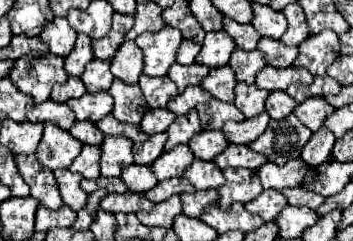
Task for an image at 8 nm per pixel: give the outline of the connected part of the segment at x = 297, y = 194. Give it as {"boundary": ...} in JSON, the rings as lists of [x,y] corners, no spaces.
{"boundary":[[[294,187],[294,189],[284,189],[282,191],[282,195],[288,199],[288,203],[290,205],[302,205],[302,207],[310,207],[310,209],[318,209],[320,205],[322,205],[322,201],[324,201],[324,197],[322,195],[314,195],[314,193],[310,193],[310,191],[306,191],[304,187]]]}

